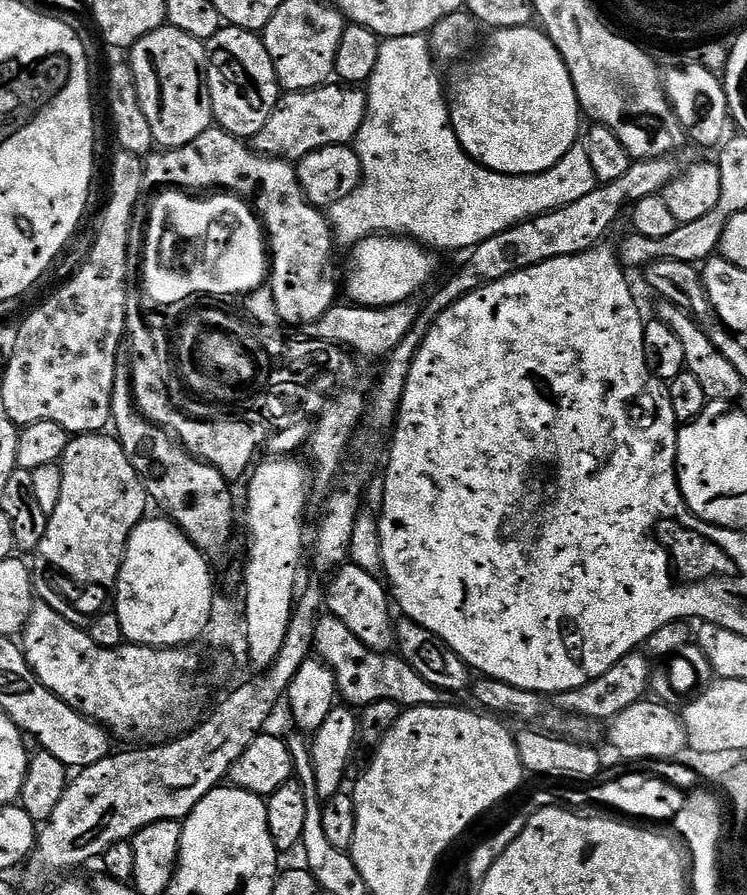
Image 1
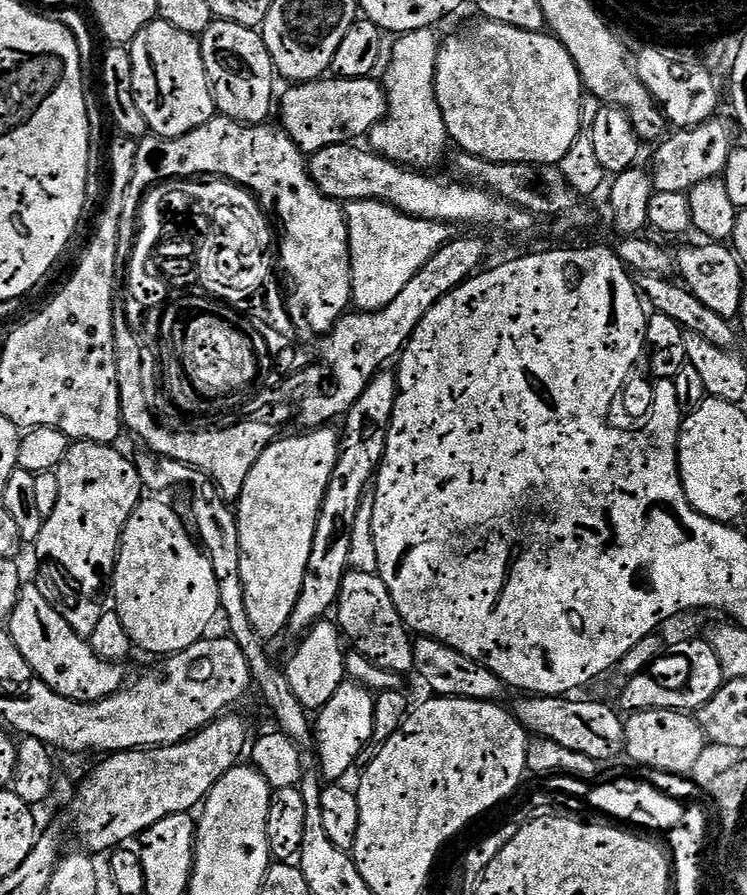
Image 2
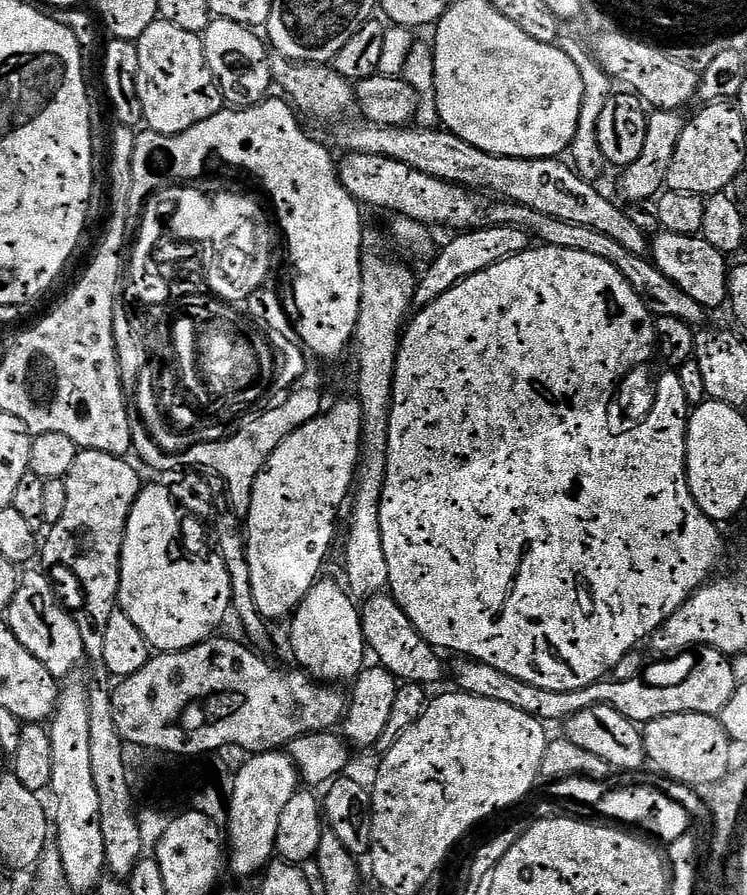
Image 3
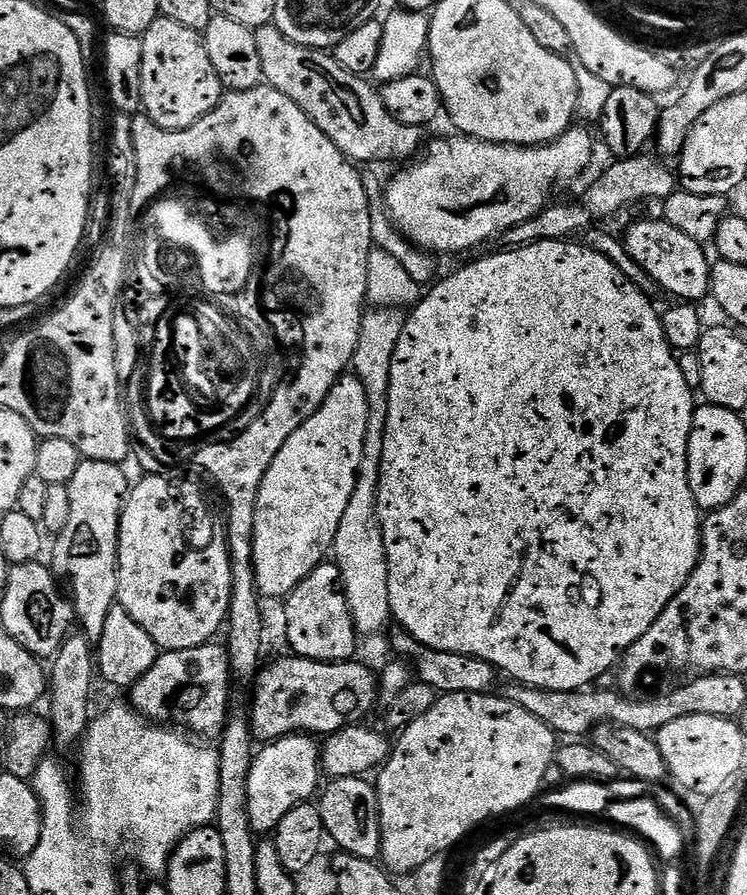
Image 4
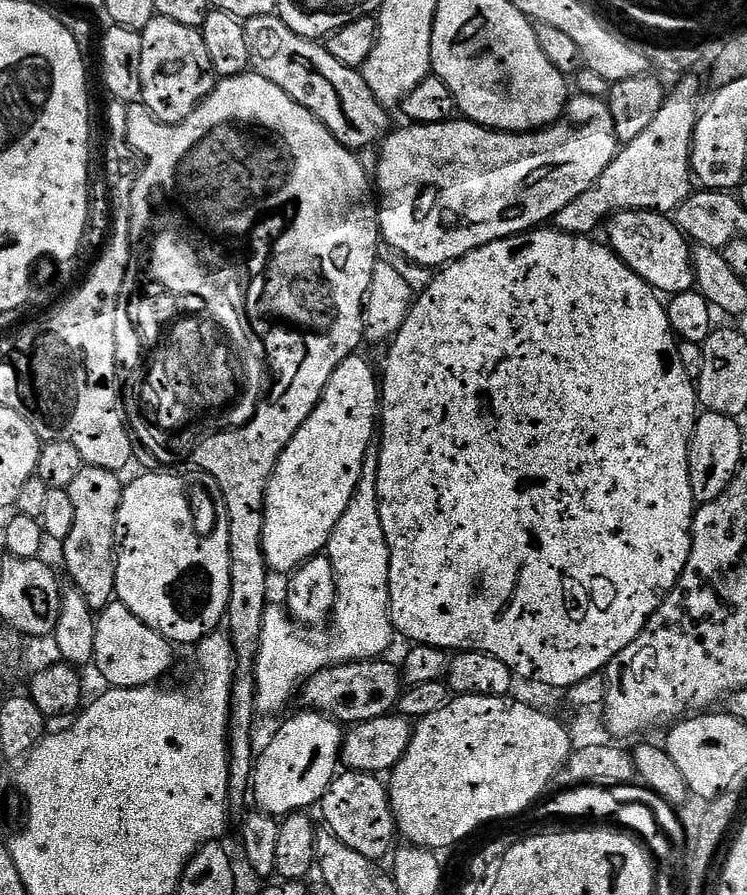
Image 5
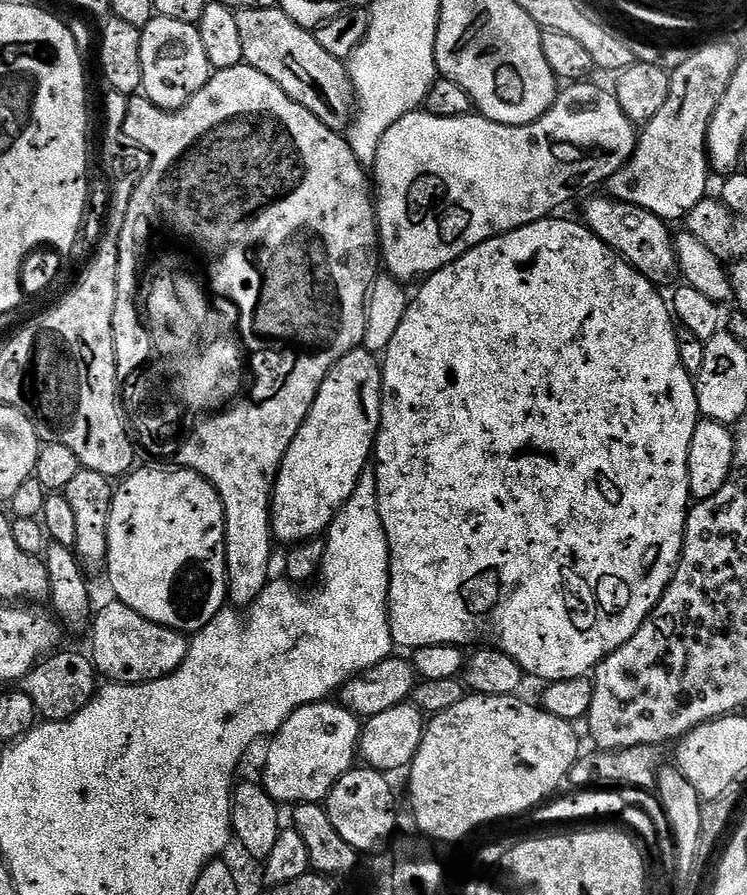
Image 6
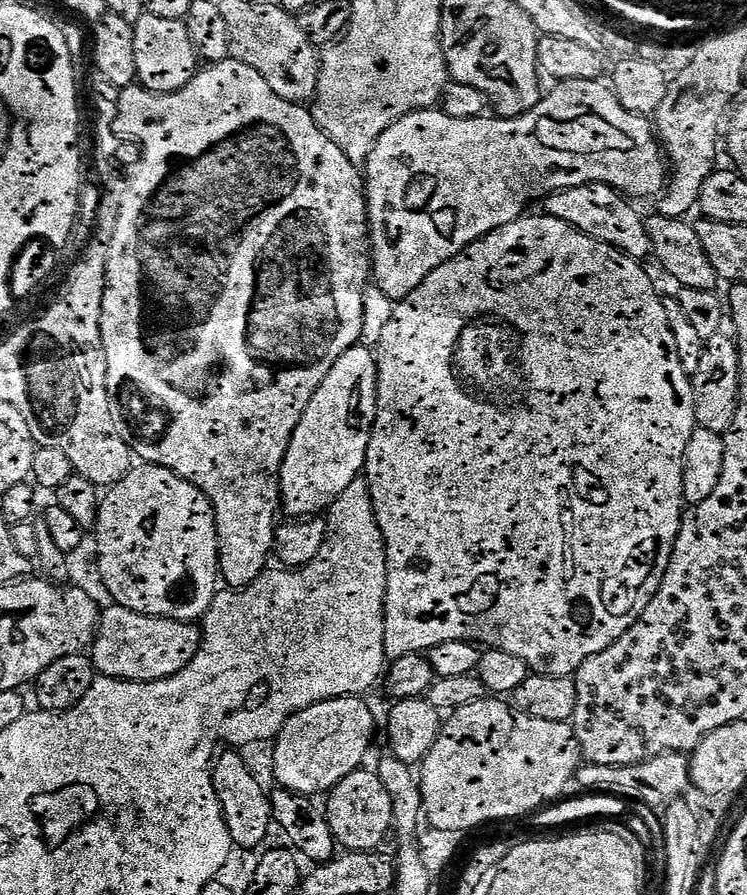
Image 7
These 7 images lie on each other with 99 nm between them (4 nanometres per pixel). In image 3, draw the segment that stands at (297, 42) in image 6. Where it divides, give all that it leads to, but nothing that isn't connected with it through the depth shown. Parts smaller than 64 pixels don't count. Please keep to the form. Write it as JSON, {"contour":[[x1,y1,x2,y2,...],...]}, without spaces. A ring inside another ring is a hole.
{"contour":[[279,54,271,57,272,79,275,87,281,88,283,95,297,113,309,116,320,124,336,128,336,140,344,147,345,153,382,155,406,166,420,170,433,178,463,188,497,192,497,197,530,207,539,214,562,222,589,227,604,234,607,238,624,246,632,254,645,257,650,250,648,236,625,212,608,200,595,183,584,180,571,163,563,164,560,158,551,160,523,160,509,156,491,156,470,142,462,142,453,132,436,126,405,126,387,128,369,124,361,118,356,103,356,90,353,81,343,77,328,64,302,64,288,60]]}

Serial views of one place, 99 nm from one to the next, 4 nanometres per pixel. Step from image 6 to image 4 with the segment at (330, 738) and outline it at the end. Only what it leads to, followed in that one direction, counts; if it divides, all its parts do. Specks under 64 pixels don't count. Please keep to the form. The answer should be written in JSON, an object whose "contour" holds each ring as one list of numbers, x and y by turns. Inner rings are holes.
{"contour":[[308,734,283,736,281,740,265,743,261,747,264,749,253,755,248,775,248,817,253,833,275,833,282,818,290,814,292,808,309,803,317,795,322,777,321,745,312,740,315,739]]}

